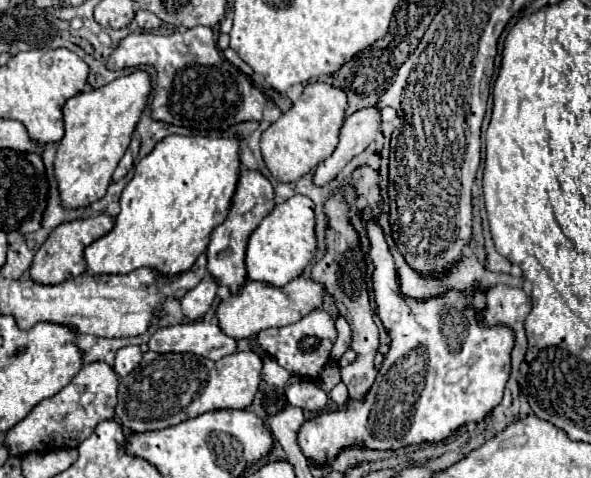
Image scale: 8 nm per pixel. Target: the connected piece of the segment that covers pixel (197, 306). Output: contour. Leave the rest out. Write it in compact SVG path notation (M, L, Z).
M212 276L202 278L202 282L198 286L194 286L192 290L188 290L180 300L184 316L190 320L204 316L216 298L216 290L218 290L218 284Z

